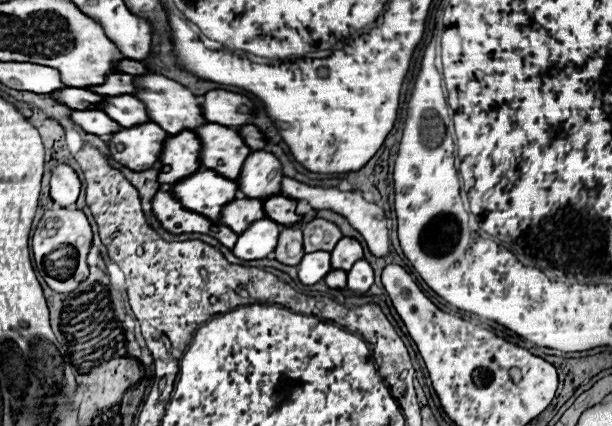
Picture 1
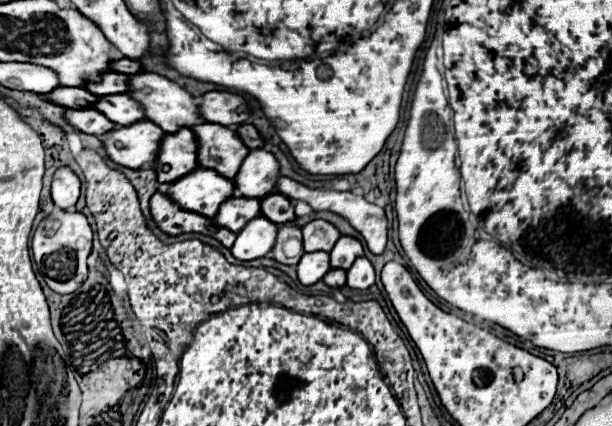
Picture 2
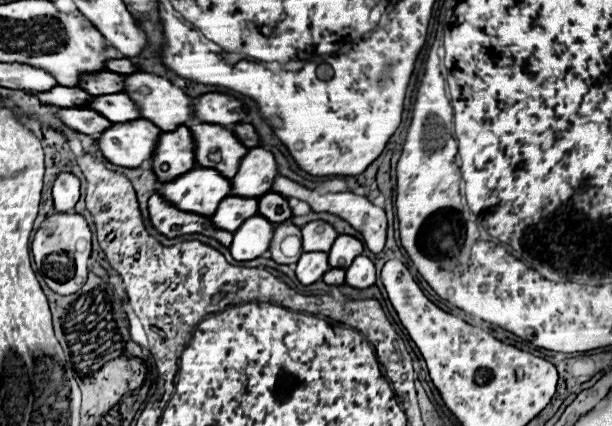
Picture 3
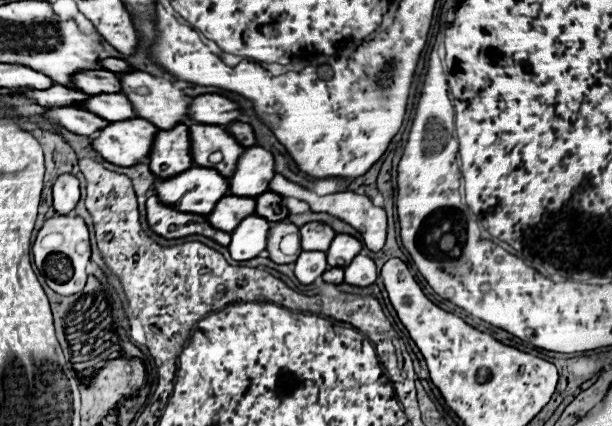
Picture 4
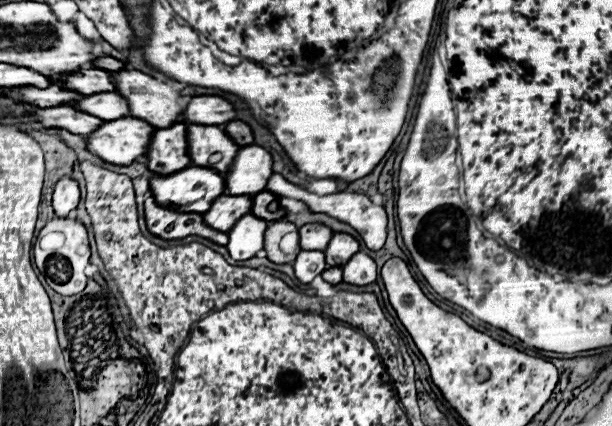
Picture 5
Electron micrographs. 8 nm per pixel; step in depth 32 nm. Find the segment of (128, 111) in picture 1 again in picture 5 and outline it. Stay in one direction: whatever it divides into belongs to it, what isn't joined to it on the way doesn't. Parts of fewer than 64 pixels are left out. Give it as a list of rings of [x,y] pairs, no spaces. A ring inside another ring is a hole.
[[[100,92],[92,96],[82,96],[78,100],[72,100],[70,106],[80,112],[92,114],[100,120],[118,120],[120,116],[130,116],[128,104],[116,92]]]

